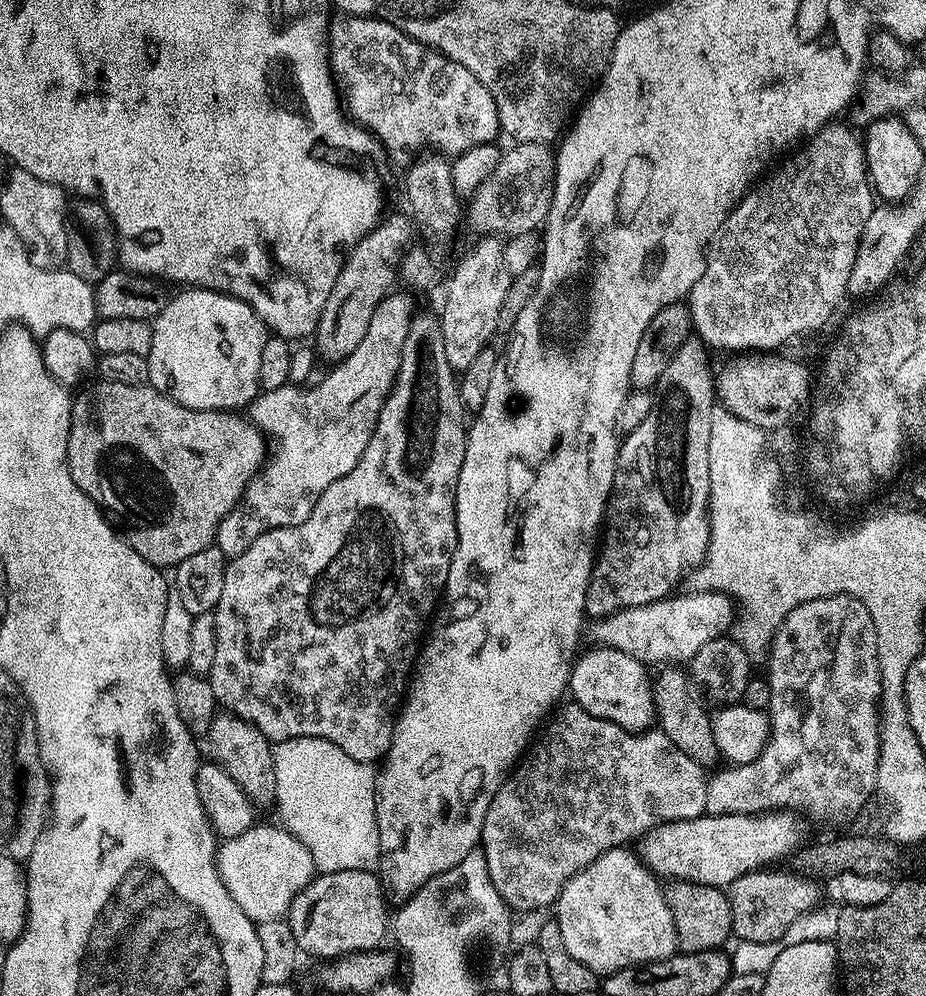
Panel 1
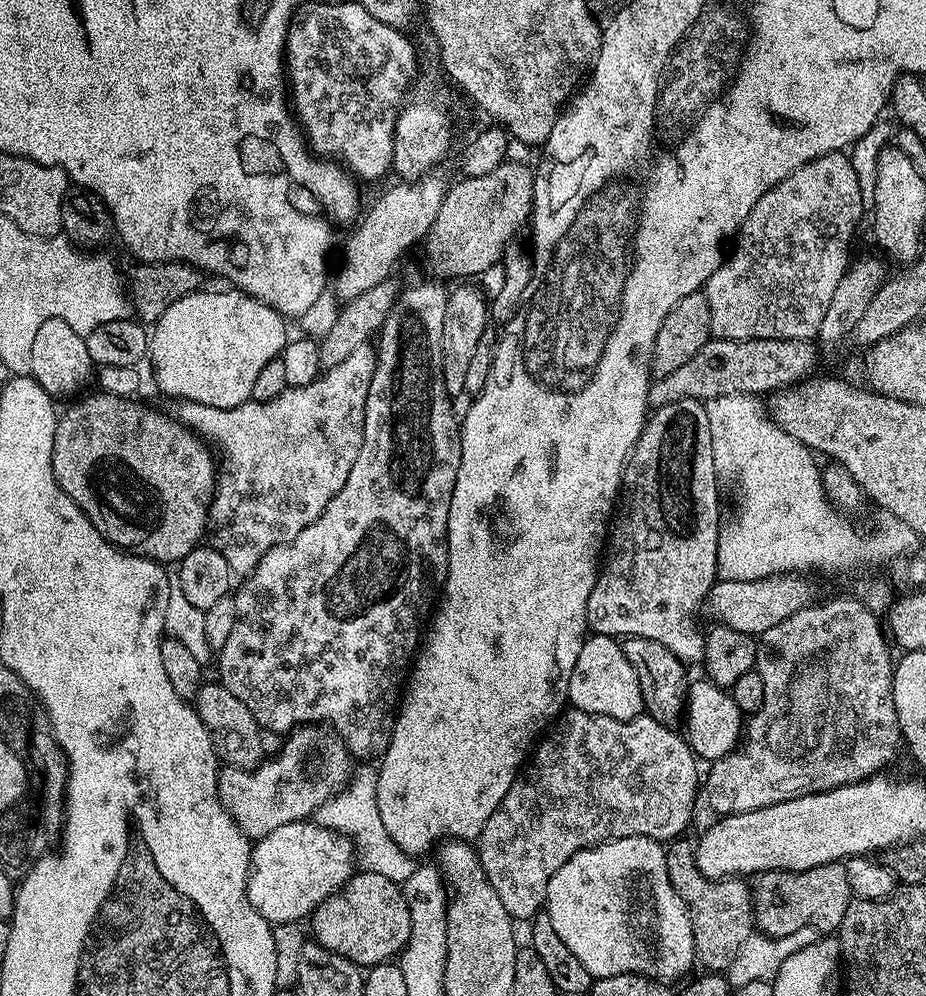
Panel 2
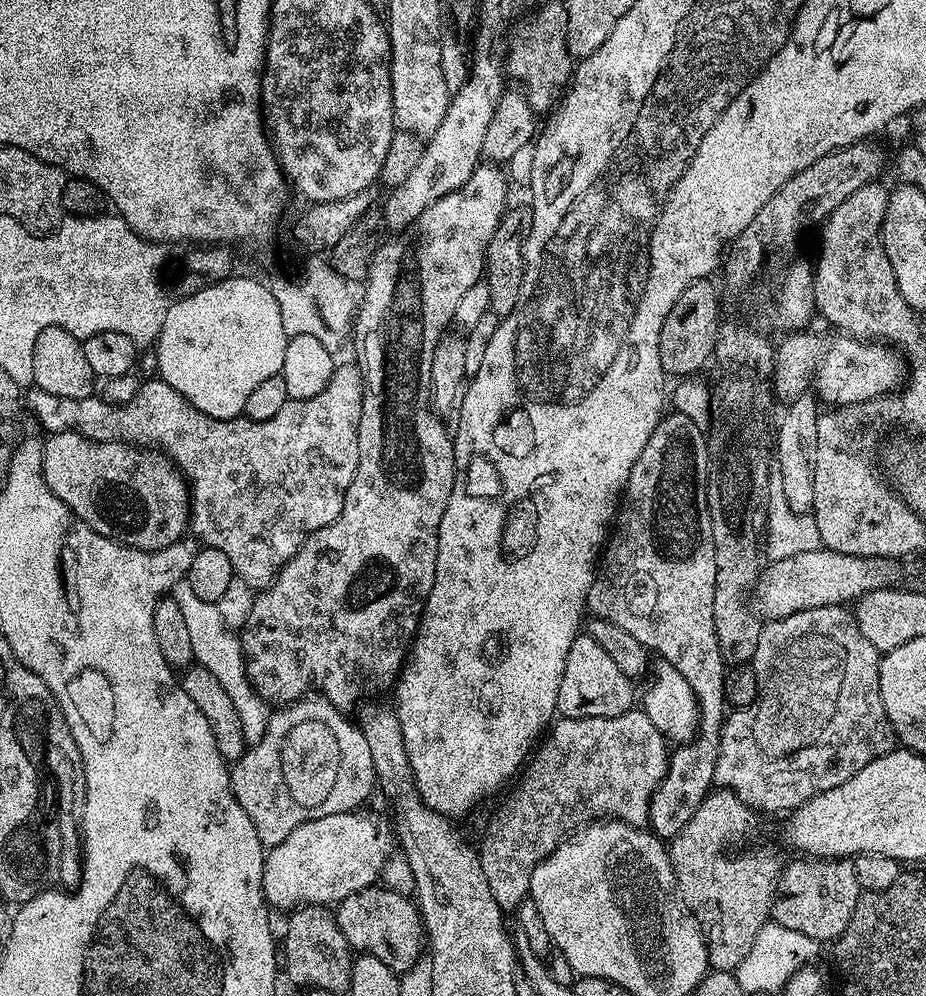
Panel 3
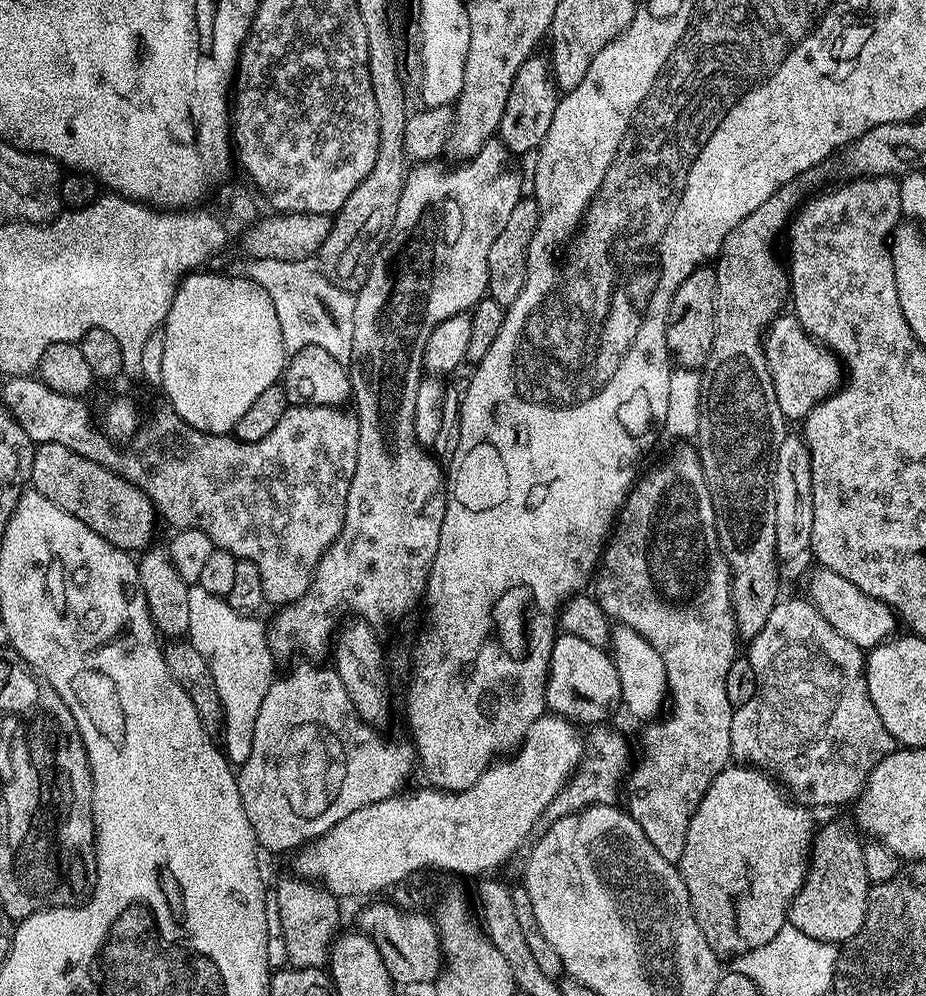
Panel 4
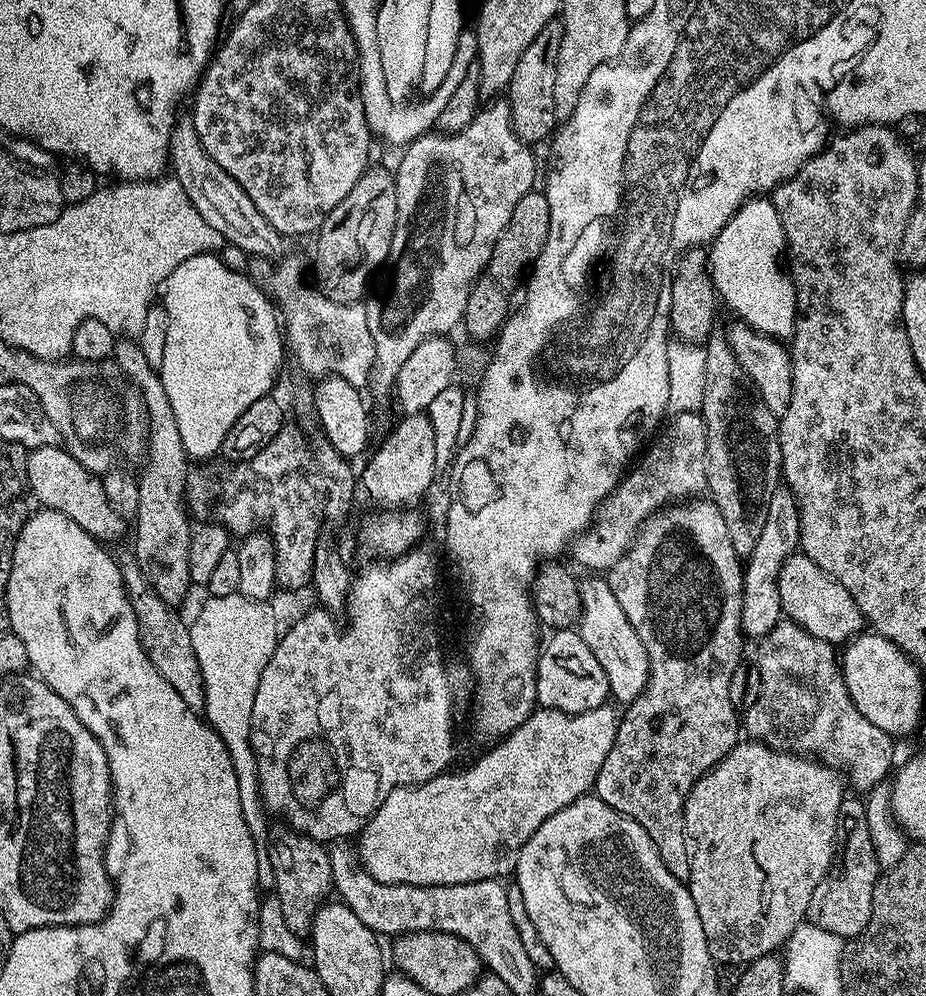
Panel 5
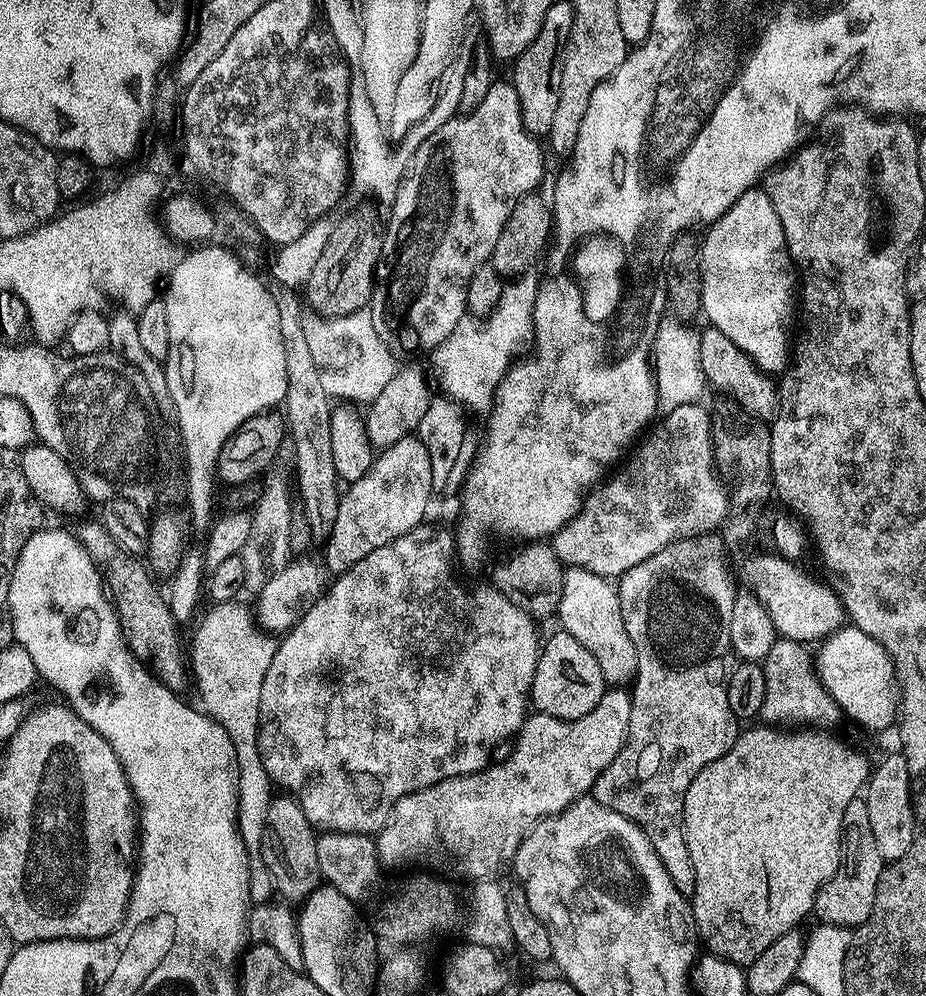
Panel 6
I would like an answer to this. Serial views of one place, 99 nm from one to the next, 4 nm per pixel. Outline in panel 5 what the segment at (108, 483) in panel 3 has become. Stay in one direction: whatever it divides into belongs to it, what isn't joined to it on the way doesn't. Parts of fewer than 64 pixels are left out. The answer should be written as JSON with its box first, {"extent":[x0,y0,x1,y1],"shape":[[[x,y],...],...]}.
{"extent":[26,444,124,542],"shape":[[[51,444],[31,449],[26,462],[26,474],[27,491],[33,501],[36,499],[40,503],[37,505],[41,509],[66,514],[66,518],[78,522],[78,526],[82,526],[86,534],[101,542],[116,540],[123,534],[124,520],[120,517],[121,509],[107,498],[99,477],[86,470],[86,466],[74,459],[67,448]]]}

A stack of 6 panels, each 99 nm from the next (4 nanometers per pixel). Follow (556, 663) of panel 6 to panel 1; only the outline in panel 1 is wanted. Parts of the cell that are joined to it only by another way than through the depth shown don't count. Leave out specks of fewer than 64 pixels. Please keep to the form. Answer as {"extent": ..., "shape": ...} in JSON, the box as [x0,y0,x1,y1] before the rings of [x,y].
{"extent":[570,646,656,732],"shape":[[[603,646],[593,647],[593,652],[588,652],[584,657],[577,659],[570,673],[570,696],[575,703],[580,705],[582,710],[586,710],[590,714],[594,714],[594,718],[602,718],[606,722],[614,722],[618,726],[622,726],[627,732],[647,732],[656,724],[656,703],[654,702],[654,694],[652,693],[653,677],[650,675],[649,669],[641,660],[630,658],[626,654],[622,654],[613,648],[605,648]]]}

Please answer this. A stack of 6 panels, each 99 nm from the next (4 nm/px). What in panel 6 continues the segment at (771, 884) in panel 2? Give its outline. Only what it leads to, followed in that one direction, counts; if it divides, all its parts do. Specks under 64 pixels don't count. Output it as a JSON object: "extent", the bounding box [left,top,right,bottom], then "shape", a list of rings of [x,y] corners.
{"extent":[815,798,885,930],"shape":[[[857,798],[850,802],[850,806],[846,806],[846,814],[844,815],[844,830],[842,833],[842,855],[840,865],[834,874],[834,878],[830,878],[816,896],[815,915],[825,924],[836,924],[839,928],[855,930],[866,922],[866,918],[870,918],[870,910],[874,910],[874,894],[878,890],[878,878],[882,878],[882,870],[885,866],[885,860],[882,858],[882,850],[878,850],[878,841],[874,839],[874,829],[870,826],[870,810],[866,810],[866,802],[863,798]]]}

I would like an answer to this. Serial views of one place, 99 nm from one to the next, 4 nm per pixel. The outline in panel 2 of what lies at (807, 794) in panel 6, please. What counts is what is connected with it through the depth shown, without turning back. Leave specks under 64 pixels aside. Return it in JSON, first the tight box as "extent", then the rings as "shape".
{"extent":[666,852,754,974],"shape":[[[672,852],[666,858],[666,866],[672,873],[677,894],[688,908],[690,922],[694,930],[694,946],[697,961],[705,964],[712,974],[727,973],[730,962],[738,958],[738,950],[742,950],[742,942],[754,934],[752,918],[752,888],[743,879],[708,880],[693,866],[691,855],[683,856],[680,852]]]}

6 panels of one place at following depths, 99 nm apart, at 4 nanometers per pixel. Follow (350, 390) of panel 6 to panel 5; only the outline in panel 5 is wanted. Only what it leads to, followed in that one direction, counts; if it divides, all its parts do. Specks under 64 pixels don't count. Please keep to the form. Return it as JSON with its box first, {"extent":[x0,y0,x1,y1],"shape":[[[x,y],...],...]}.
{"extent":[246,256,376,389],"shape":[[[284,256],[278,261],[265,257],[251,257],[246,267],[246,274],[252,283],[259,285],[273,296],[279,315],[282,317],[282,328],[286,333],[286,342],[290,352],[296,355],[296,360],[315,378],[340,376],[356,388],[363,389],[372,378],[372,363],[376,361],[374,354],[374,338],[370,338],[368,325],[368,309],[363,303],[343,304],[330,302],[320,293],[320,289],[304,281],[304,264],[298,258]]]}

